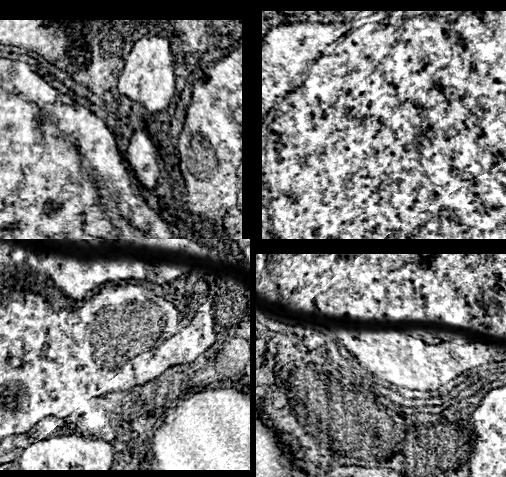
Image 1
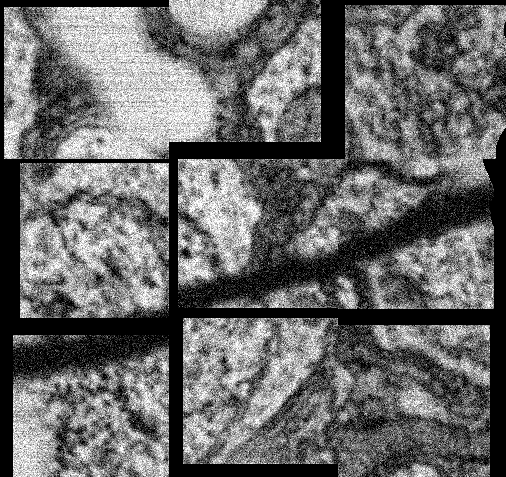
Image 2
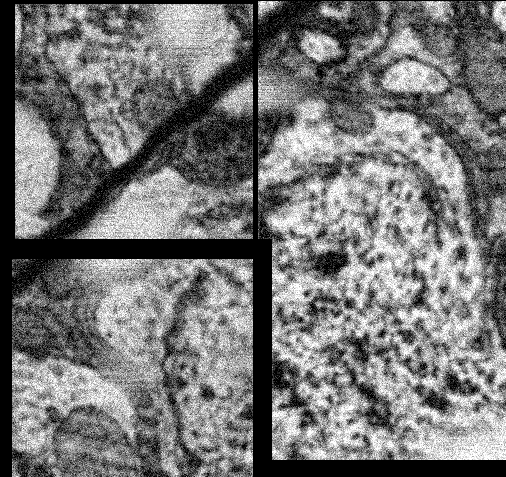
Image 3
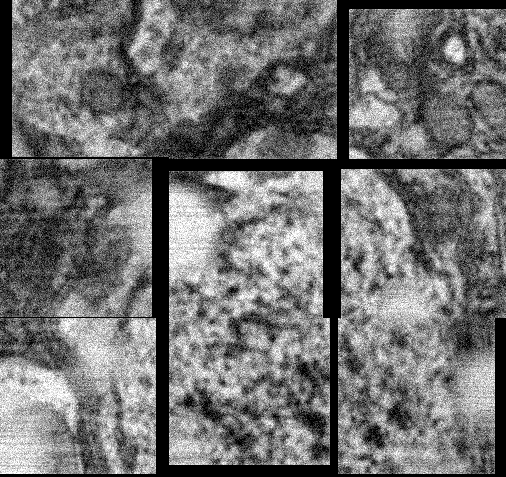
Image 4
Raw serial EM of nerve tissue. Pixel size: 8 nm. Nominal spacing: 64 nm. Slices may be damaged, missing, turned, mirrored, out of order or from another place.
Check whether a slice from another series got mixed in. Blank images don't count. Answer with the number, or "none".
none

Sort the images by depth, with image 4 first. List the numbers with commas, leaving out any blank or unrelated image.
4, 3, 2, 1

